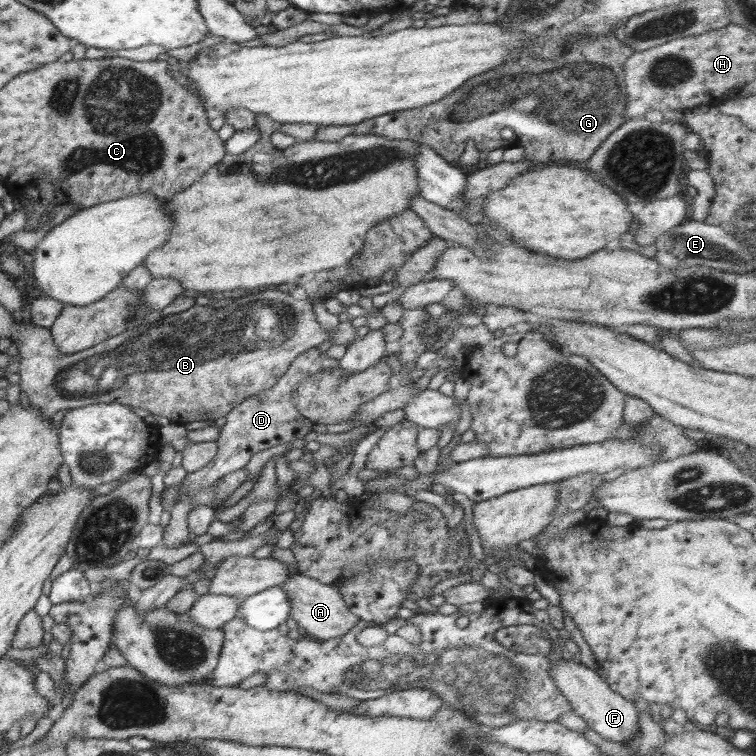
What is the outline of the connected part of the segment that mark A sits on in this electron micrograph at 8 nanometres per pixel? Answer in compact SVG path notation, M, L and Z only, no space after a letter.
M297 573L280 588L284 589L288 596L288 604L290 604L288 618L295 620L313 640L328 641L342 637L359 622L359 619L346 607L342 596L332 585L324 585L314 578Z

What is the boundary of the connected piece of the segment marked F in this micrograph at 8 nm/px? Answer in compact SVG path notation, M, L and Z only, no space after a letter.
M560 658L552 665L551 677L569 701L574 713L602 738L624 744L636 737L641 737L640 727L638 727L640 712L635 708L635 704L614 692L595 670L582 663L574 662L572 659Z

